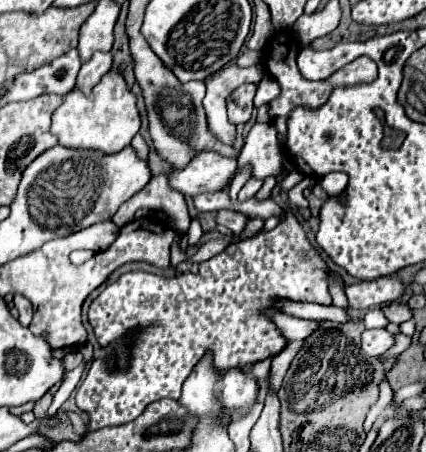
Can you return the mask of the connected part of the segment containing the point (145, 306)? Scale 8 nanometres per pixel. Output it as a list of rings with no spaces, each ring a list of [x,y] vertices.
[[[286,211],[286,219],[284,219],[284,221],[280,221],[280,223],[278,223],[278,227],[276,227],[276,229],[272,229],[272,231],[268,231],[268,233],[260,233],[260,235],[256,235],[256,237],[252,237],[252,239],[246,239],[246,241],[240,241],[240,243],[230,243],[230,245],[228,245],[228,247],[226,247],[226,249],[224,249],[224,251],[222,251],[222,253],[218,253],[218,255],[216,255],[216,257],[212,257],[212,259],[208,259],[208,261],[204,261],[204,263],[200,263],[200,273],[196,273],[196,275],[194,275],[194,273],[184,273],[184,275],[178,275],[178,277],[172,277],[172,279],[164,279],[164,277],[158,277],[158,275],[150,275],[150,273],[142,273],[142,271],[134,271],[134,273],[124,273],[124,275],[122,275],[122,277],[120,277],[120,279],[118,279],[118,281],[116,281],[116,283],[110,283],[110,285],[108,285],[108,287],[106,287],[106,289],[104,289],[104,291],[102,291],[102,293],[100,293],[100,295],[98,295],[98,297],[96,297],[96,299],[94,299],[94,301],[92,301],[92,305],[90,305],[90,309],[88,309],[88,319],[90,319],[90,325],[92,325],[92,327],[94,327],[94,333],[96,333],[96,337],[98,337],[98,343],[100,343],[100,345],[102,345],[102,347],[106,347],[106,345],[110,345],[110,343],[114,343],[114,341],[116,341],[116,339],[120,339],[120,337],[124,337],[124,335],[126,335],[126,333],[128,333],[128,331],[130,331],[130,329],[138,329],[138,335],[136,335],[136,337],[134,337],[134,343],[132,343],[132,359],[130,359],[130,365],[128,365],[128,371],[126,371],[126,369],[116,369],[116,371],[114,371],[114,373],[110,373],[110,371],[108,371],[108,369],[106,369],[106,365],[104,365],[104,361],[102,361],[102,359],[94,359],[94,361],[92,361],[92,365],[90,365],[90,369],[88,369],[88,373],[86,373],[86,379],[84,379],[84,381],[82,381],[82,385],[80,385],[80,387],[78,387],[78,391],[76,391],[76,403],[78,403],[78,407],[80,407],[80,409],[82,409],[82,411],[86,411],[86,413],[88,413],[88,415],[90,415],[90,423],[88,423],[88,431],[94,431],[94,429],[100,429],[100,427],[108,427],[108,425],[122,425],[122,423],[128,423],[128,421],[134,421],[134,419],[136,419],[136,417],[138,417],[138,415],[142,415],[142,411],[144,411],[144,409],[146,409],[146,405],[148,405],[148,403],[152,403],[152,401],[158,401],[158,399],[162,399],[162,397],[170,397],[170,399],[178,399],[178,397],[180,397],[180,389],[182,389],[182,383],[184,383],[184,379],[186,379],[186,377],[188,377],[188,375],[190,375],[190,371],[192,371],[192,367],[194,367],[194,365],[196,365],[196,363],[198,363],[198,361],[200,361],[200,359],[202,359],[202,355],[204,355],[204,353],[206,353],[206,351],[214,351],[214,365],[216,365],[216,367],[218,367],[218,369],[222,369],[222,371],[226,371],[226,369],[228,369],[228,367],[240,367],[240,365],[250,365],[250,363],[256,363],[256,361],[260,361],[260,359],[266,359],[266,357],[272,357],[272,355],[276,355],[276,353],[280,353],[280,351],[282,351],[282,347],[284,347],[284,345],[286,345],[286,341],[284,341],[284,337],[282,337],[282,335],[280,335],[280,331],[278,331],[278,329],[276,329],[276,325],[274,325],[274,323],[272,323],[272,321],[270,321],[270,319],[268,319],[268,317],[266,317],[266,315],[262,315],[262,313],[260,313],[260,311],[262,311],[262,309],[269,309],[269,308],[274,308],[274,309],[276,309],[276,310],[279,310],[279,309],[278,309],[278,308],[276,308],[276,307],[274,307],[274,299],[276,299],[276,297],[288,297],[288,299],[294,299],[294,301],[312,301],[312,303],[320,303],[320,305],[330,305],[330,303],[332,303],[332,299],[330,299],[330,293],[328,293],[328,281],[326,281],[326,271],[328,271],[328,267],[326,267],[326,263],[324,263],[324,261],[322,261],[322,259],[320,259],[320,255],[318,255],[318,253],[316,253],[316,251],[314,251],[314,249],[312,249],[312,253],[310,253],[310,255],[302,255],[302,253],[300,253],[300,251],[302,251],[302,249],[304,249],[304,247],[306,247],[306,245],[308,245],[308,239],[306,239],[306,233],[304,233],[304,229],[302,229],[302,225],[300,225],[300,223],[298,223],[298,221],[296,221],[296,217],[294,217],[294,215],[292,215],[292,211]]]

